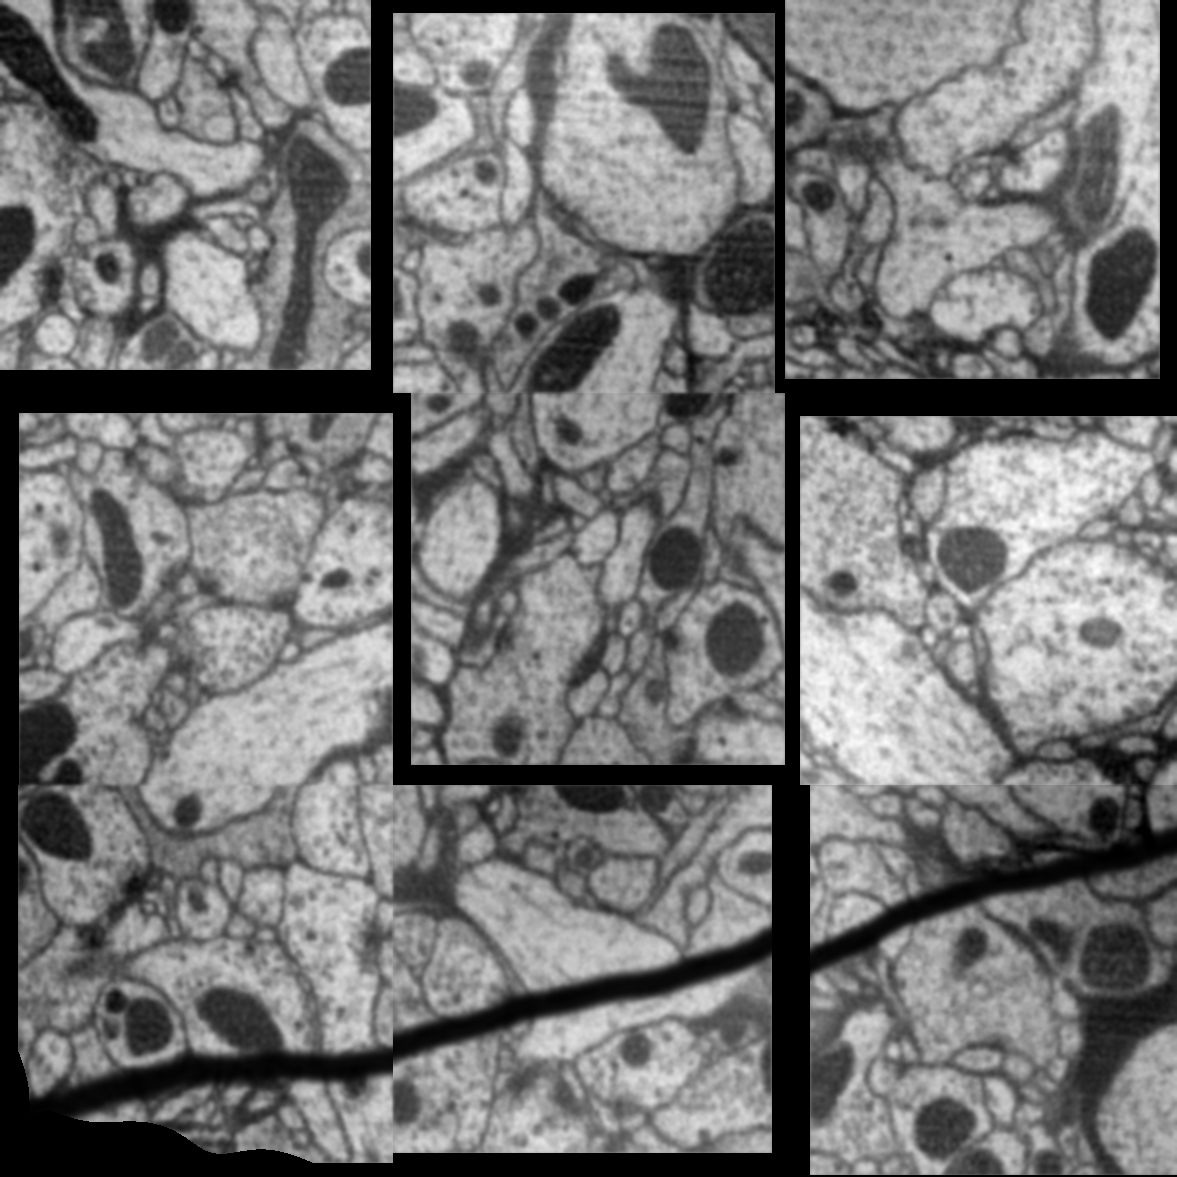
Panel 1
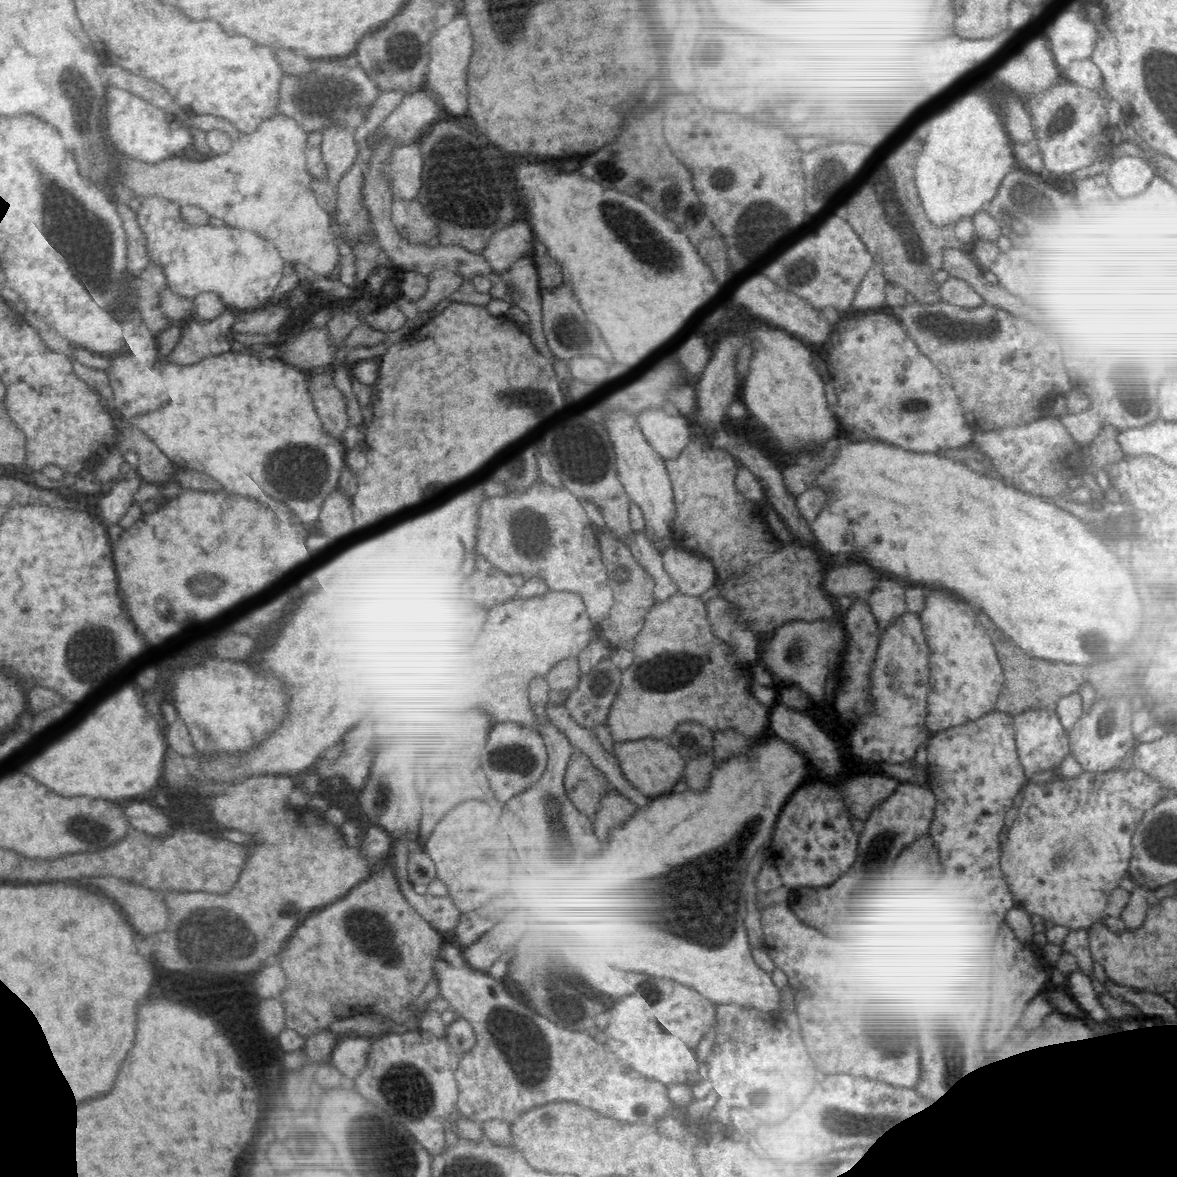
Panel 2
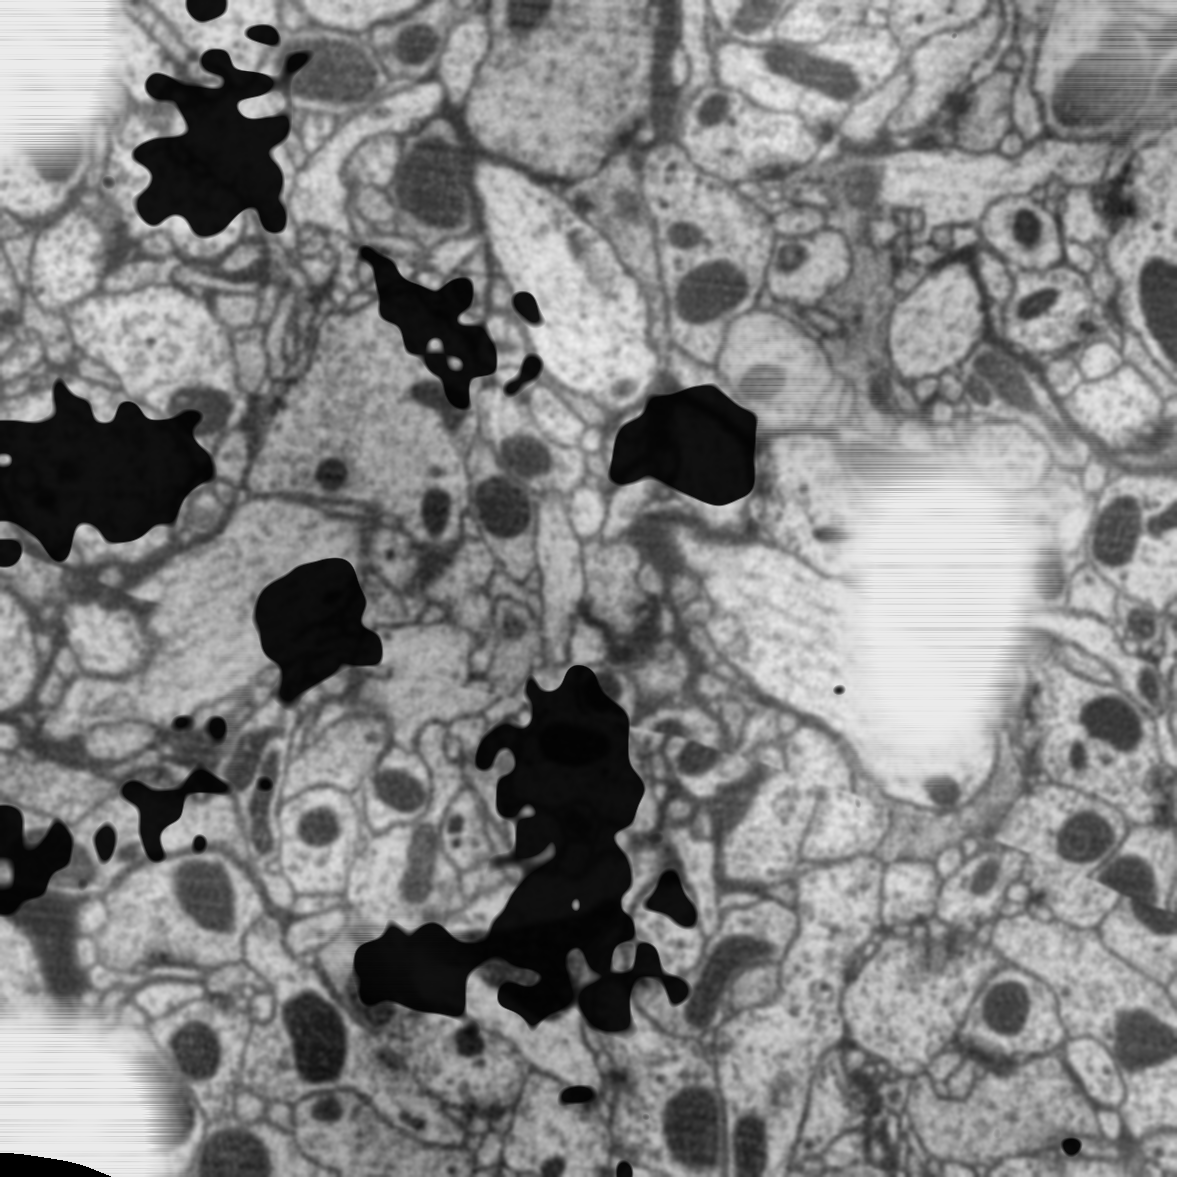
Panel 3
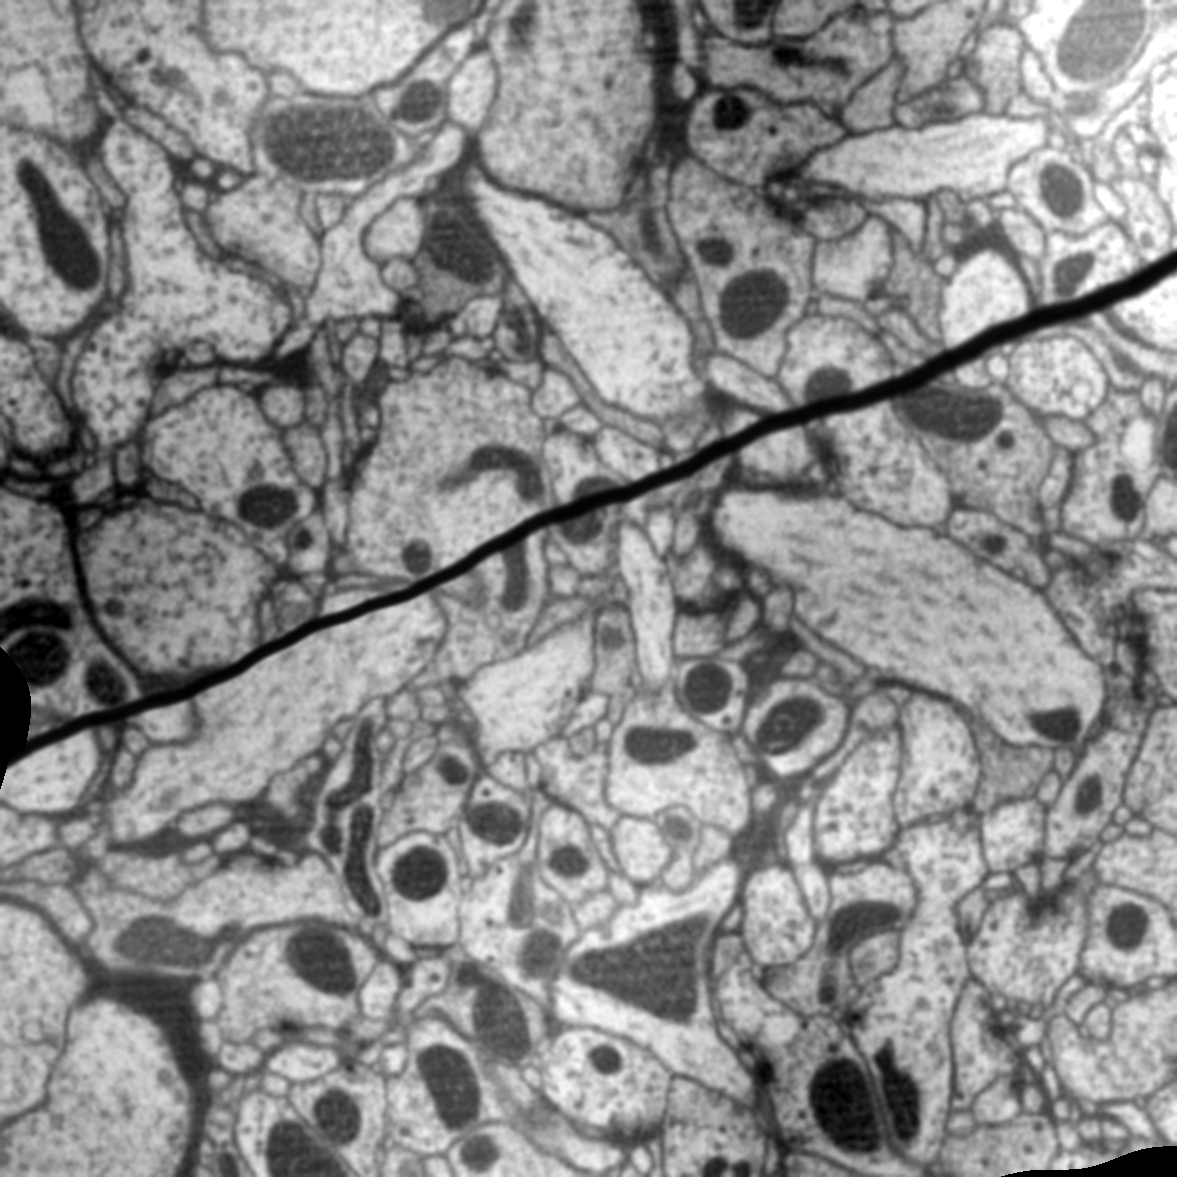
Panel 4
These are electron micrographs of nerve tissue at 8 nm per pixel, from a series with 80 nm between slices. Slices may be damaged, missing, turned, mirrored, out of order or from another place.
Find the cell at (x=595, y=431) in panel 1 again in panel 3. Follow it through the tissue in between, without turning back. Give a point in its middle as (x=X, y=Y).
(x=587, y=317)

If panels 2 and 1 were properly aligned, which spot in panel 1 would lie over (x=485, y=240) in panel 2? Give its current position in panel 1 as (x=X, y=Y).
(x=734, y=330)

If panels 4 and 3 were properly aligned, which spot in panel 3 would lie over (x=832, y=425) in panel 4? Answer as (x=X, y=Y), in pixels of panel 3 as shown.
(x=774, y=466)

